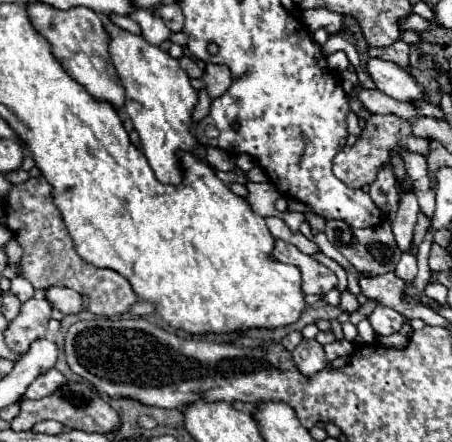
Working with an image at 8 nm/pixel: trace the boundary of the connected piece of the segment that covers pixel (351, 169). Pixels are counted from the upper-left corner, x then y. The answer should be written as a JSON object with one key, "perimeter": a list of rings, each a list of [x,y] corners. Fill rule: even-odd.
{"perimeter":[[[371,115],[359,135],[359,139],[355,141],[355,145],[345,145],[333,159],[333,173],[337,179],[341,179],[347,187],[351,189],[363,189],[365,185],[371,185],[379,173],[379,169],[383,169],[383,165],[387,165],[387,169],[395,169],[395,165],[391,163],[391,153],[397,153],[399,157],[403,155],[403,151],[411,151],[411,153],[419,153],[423,157],[429,155],[429,137],[415,137],[411,123],[403,117],[397,115]]]}

